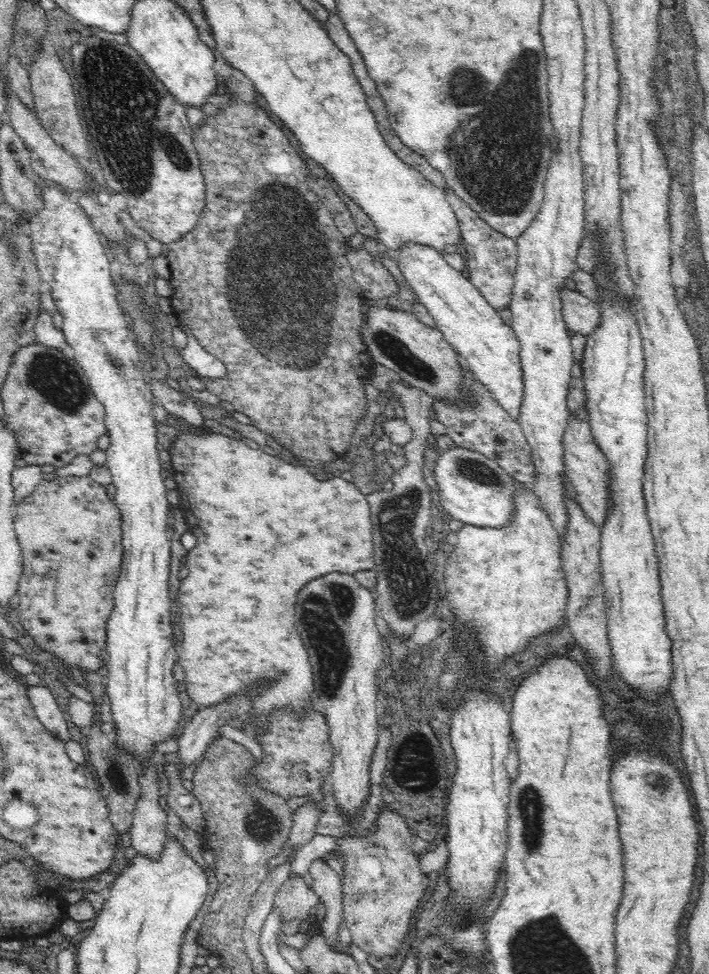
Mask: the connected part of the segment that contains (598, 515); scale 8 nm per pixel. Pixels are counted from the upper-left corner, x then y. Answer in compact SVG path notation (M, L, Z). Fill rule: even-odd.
M571 418L571 425L567 427L562 444L564 472L576 490L575 498L582 505L583 514L597 526L603 525L610 508L609 461L606 460L605 453L601 451L601 448L594 444L588 421Z

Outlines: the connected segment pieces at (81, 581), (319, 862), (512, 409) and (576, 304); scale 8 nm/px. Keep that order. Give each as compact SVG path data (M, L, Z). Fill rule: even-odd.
M90 477L40 481L35 489L19 503L14 504L11 510L18 516L15 533L21 550L24 550L24 568L28 574L42 574L48 570L48 566L52 566L54 574L60 564L68 564L68 568L64 570L64 584L68 584L64 588L68 590L64 590L62 586L54 586L54 600L50 604L48 598L48 610L42 610L40 614L38 610L30 610L28 606L20 604L18 620L23 626L22 630L28 630L44 648L60 656L64 662L72 666L98 670L102 664L103 649L106 648L106 625L115 608L114 588L125 552L121 544L121 512L112 499L111 491ZM86 528L94 528L94 540L96 530L98 534L106 534L106 538L112 540L110 554L106 554L106 558L104 554L90 554L92 558L86 556L86 544L82 544L82 538L88 538L88 532L84 532Z
M316 859L310 865L308 873L312 876L312 890L320 897L326 908L326 917L319 922L319 928L324 940L336 950L340 942L340 926L345 924L342 876L324 859Z
M418 243L404 244L394 256L416 300L430 311L434 327L444 335L474 377L492 393L492 397L512 418L518 418L525 388L519 358L520 345L514 329L500 317L499 311L490 306L478 287L450 266L444 254L434 250L434 247Z
M566 286L560 288L562 314L570 330L590 335L601 323L601 313L597 303L582 295L579 291Z

